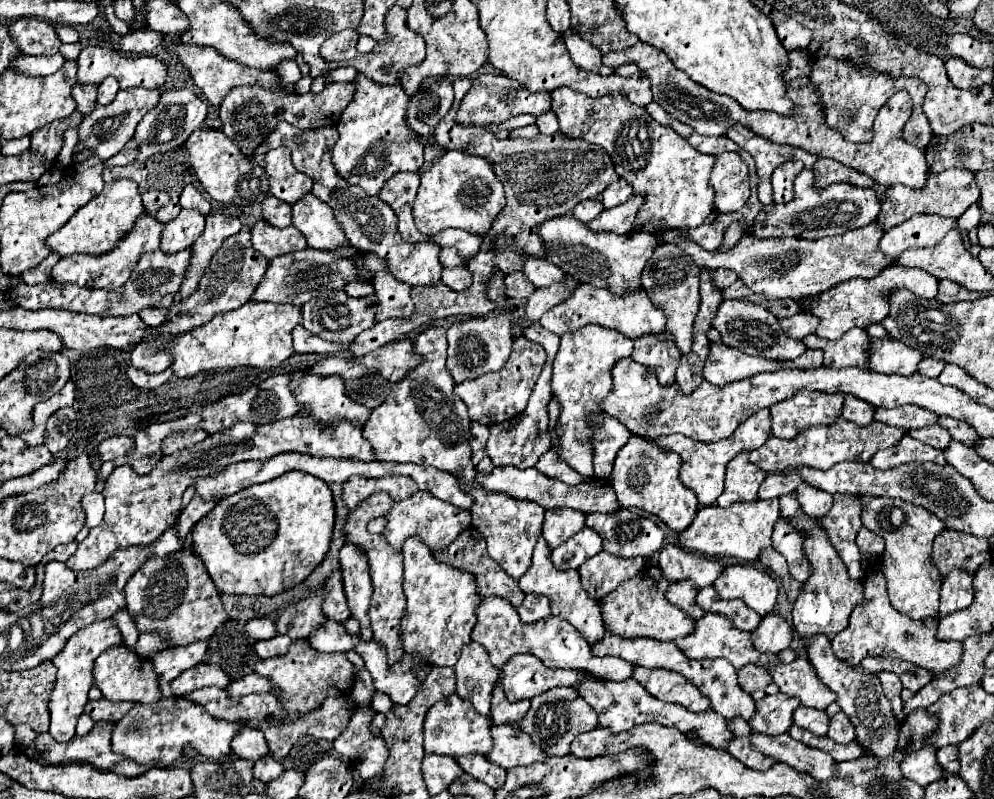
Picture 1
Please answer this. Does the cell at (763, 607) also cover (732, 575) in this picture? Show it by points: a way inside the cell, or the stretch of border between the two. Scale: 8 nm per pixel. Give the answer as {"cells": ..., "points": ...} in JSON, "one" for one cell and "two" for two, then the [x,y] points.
{"cells":"one","points":[[749,592]]}

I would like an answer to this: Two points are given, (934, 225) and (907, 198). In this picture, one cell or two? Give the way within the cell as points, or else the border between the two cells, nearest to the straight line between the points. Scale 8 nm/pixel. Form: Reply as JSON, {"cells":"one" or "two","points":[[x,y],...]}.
{"cells":"two","points":[[884,232],[888,232],[891,228],[903,224],[905,220],[909,220],[909,218],[922,213],[957,219]]}

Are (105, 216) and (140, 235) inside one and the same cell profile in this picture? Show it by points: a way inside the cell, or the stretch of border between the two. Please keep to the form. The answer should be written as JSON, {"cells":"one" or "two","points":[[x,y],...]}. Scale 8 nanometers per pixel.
{"cells":"two","points":[[95,256],[117,248],[121,240],[124,240],[125,236],[131,232],[133,226],[137,223],[138,217],[141,217],[144,213]]}

